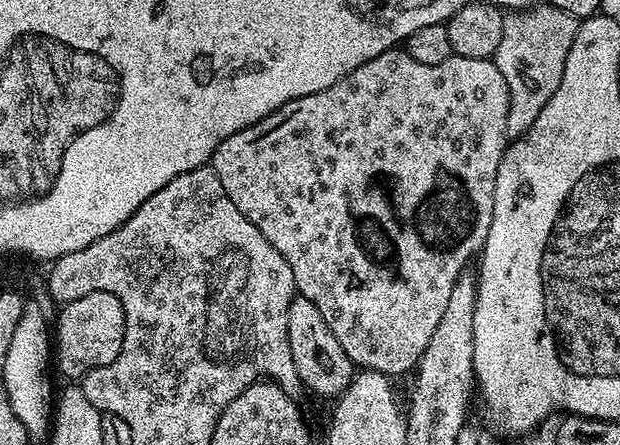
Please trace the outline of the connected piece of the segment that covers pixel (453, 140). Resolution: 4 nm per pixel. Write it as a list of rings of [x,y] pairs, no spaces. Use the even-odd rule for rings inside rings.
[[[393,48],[366,60],[354,72],[342,76],[338,84],[330,84],[317,94],[302,96],[282,104],[270,116],[234,132],[212,153],[211,167],[222,180],[226,196],[234,200],[238,212],[250,220],[282,252],[282,260],[290,264],[294,272],[294,284],[298,294],[310,300],[321,312],[322,320],[334,332],[338,344],[350,356],[353,367],[360,370],[373,370],[379,374],[397,376],[415,371],[422,352],[430,344],[438,324],[442,321],[450,292],[453,291],[459,274],[469,269],[470,261],[475,259],[486,244],[490,232],[490,220],[494,220],[494,184],[498,176],[498,164],[502,164],[504,150],[510,141],[506,116],[510,116],[510,92],[502,72],[498,72],[492,58],[461,58],[453,56],[442,60],[442,64],[418,64],[407,49]]]

